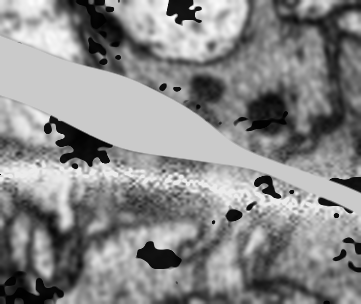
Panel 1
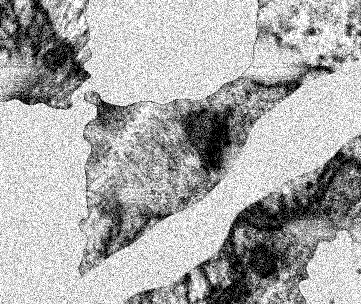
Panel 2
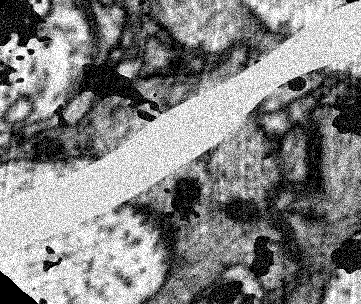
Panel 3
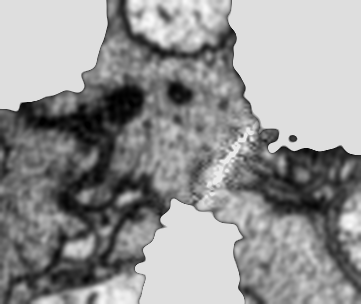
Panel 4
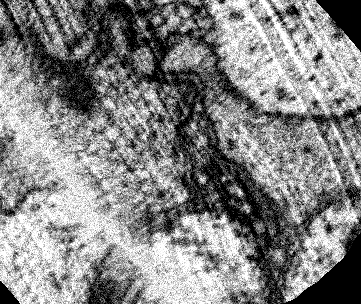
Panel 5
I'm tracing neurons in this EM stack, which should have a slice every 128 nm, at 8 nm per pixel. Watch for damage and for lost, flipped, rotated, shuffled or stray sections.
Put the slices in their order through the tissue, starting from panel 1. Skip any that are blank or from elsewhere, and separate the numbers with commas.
1, 2, 3, 4, 5

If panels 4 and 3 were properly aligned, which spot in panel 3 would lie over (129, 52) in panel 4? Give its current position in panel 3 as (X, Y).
(189, 239)

